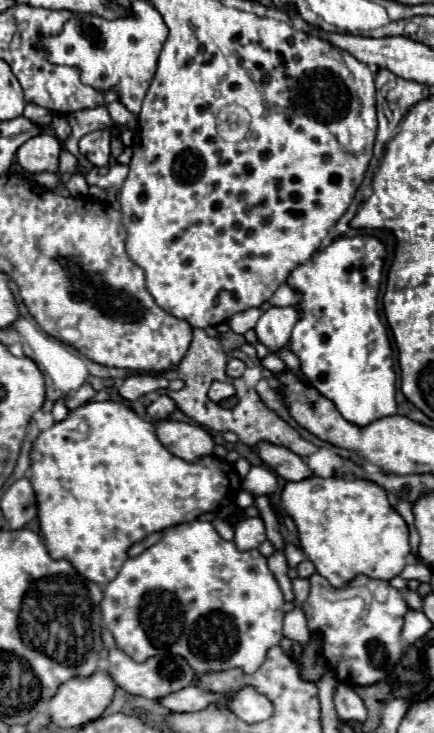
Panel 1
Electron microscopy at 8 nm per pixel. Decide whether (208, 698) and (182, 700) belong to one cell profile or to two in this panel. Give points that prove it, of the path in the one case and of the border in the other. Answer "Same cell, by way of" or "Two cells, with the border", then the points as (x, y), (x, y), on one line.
Same cell, by way of (195, 700)

